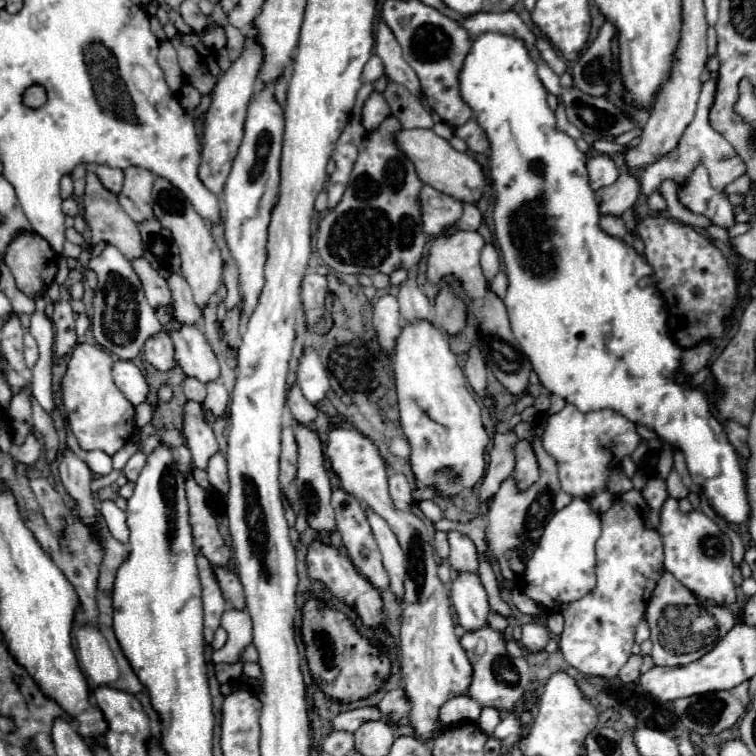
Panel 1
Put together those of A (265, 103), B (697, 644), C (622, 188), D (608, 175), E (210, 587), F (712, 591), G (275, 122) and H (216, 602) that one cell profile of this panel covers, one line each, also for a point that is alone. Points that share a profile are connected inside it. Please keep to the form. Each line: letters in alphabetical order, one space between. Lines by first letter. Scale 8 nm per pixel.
A G
B
C
D
E H
F

